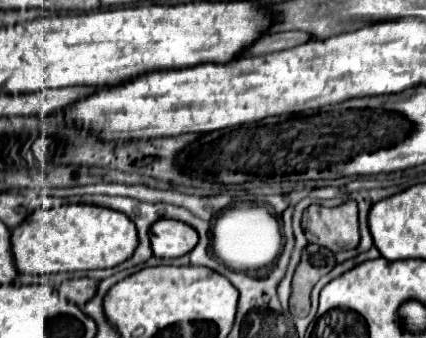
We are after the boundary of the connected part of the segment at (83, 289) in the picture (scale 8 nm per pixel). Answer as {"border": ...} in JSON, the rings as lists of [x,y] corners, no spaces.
{"border":[[[83,276],[83,278],[71,278],[71,280],[65,280],[63,282],[63,294],[69,302],[81,306],[89,300],[89,296],[95,294],[95,288],[97,288],[97,282]]]}

